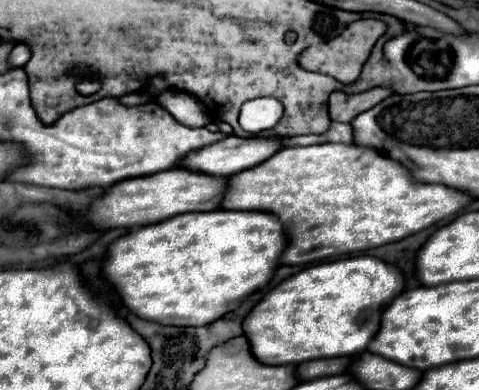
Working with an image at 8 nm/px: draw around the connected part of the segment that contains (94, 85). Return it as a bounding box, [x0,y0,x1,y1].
[76,79,102,95]

